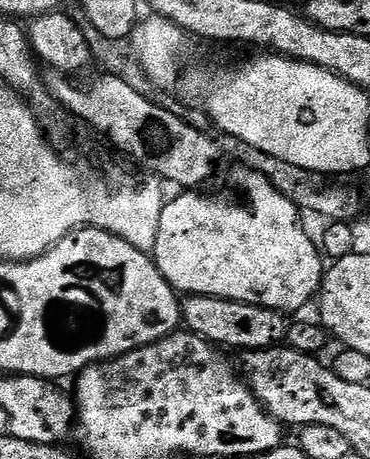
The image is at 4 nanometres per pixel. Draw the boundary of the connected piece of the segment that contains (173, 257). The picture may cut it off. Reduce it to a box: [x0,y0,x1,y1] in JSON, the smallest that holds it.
[152,167,324,314]

